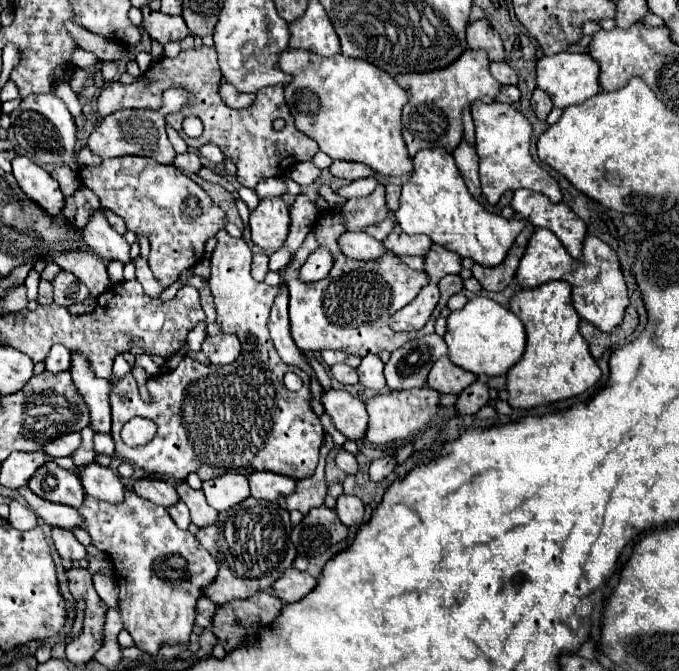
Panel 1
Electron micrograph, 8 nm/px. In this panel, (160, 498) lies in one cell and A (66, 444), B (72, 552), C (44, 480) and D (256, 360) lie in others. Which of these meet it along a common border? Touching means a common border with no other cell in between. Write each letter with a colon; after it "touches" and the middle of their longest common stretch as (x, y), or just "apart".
A: apart
B: apart
C: apart
D: touches (162, 478)

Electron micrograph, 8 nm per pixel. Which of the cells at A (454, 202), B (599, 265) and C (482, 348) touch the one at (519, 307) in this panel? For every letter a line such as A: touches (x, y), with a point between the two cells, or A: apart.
A: apart
B: touches (571, 293)
C: touches (525, 336)

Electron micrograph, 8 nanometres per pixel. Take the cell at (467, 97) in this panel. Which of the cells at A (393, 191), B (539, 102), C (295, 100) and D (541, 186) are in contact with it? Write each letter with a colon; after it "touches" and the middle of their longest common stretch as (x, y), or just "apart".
A: apart
B: apart
C: touches (401, 115)
D: touches (483, 102)

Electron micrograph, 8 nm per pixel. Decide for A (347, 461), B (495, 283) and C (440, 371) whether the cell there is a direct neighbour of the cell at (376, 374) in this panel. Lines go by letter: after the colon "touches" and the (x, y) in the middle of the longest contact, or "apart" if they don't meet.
A: apart
B: apart
C: apart

